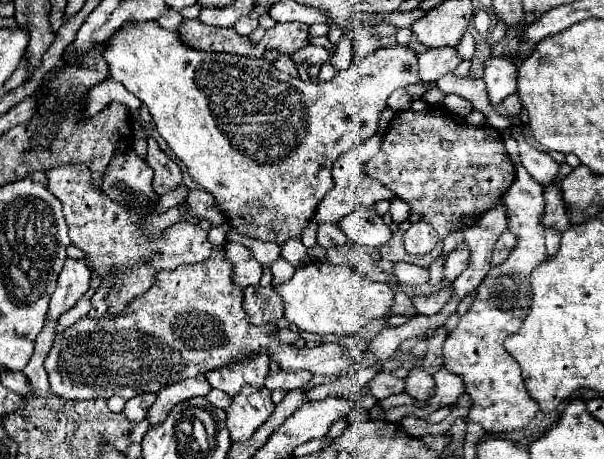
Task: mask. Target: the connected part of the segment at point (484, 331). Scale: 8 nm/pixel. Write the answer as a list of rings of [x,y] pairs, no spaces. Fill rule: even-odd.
[[[508,136],[504,138],[504,146],[510,160],[514,162],[515,181],[501,201],[508,212],[508,231],[518,236],[518,244],[498,268],[490,270],[490,274],[478,286],[470,310],[460,318],[458,326],[446,336],[444,342],[446,370],[464,378],[466,392],[474,400],[468,416],[482,424],[488,432],[518,430],[526,426],[538,412],[538,404],[526,394],[518,362],[514,362],[514,358],[504,350],[504,338],[520,330],[532,304],[530,274],[546,258],[546,230],[542,226],[544,198],[542,184],[538,184],[520,162],[518,142]]]

